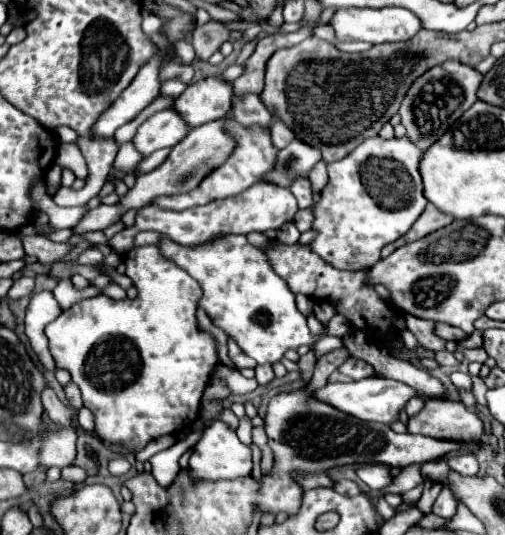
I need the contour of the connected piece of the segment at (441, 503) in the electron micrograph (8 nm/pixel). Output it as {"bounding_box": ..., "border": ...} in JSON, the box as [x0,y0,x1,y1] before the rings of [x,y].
{"bounding_box":[432,487,456,519],"border":[[[444,487],[440,491],[438,499],[432,505],[432,513],[440,515],[440,517],[446,517],[446,519],[450,519],[456,513],[456,499],[454,499],[454,495],[452,495],[452,491],[448,487]]]}

